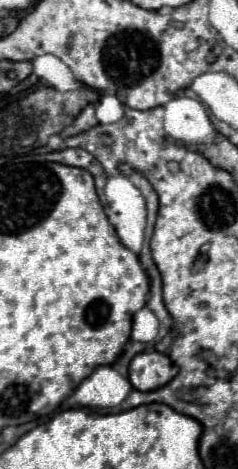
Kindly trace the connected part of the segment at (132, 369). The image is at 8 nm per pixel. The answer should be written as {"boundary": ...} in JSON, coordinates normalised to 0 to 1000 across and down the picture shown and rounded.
{"boundary":[[[676,751],[576,755],[542,776],[542,810],[559,827],[592,836],[693,823],[735,797],[744,780],[727,780],[710,759]]]}

